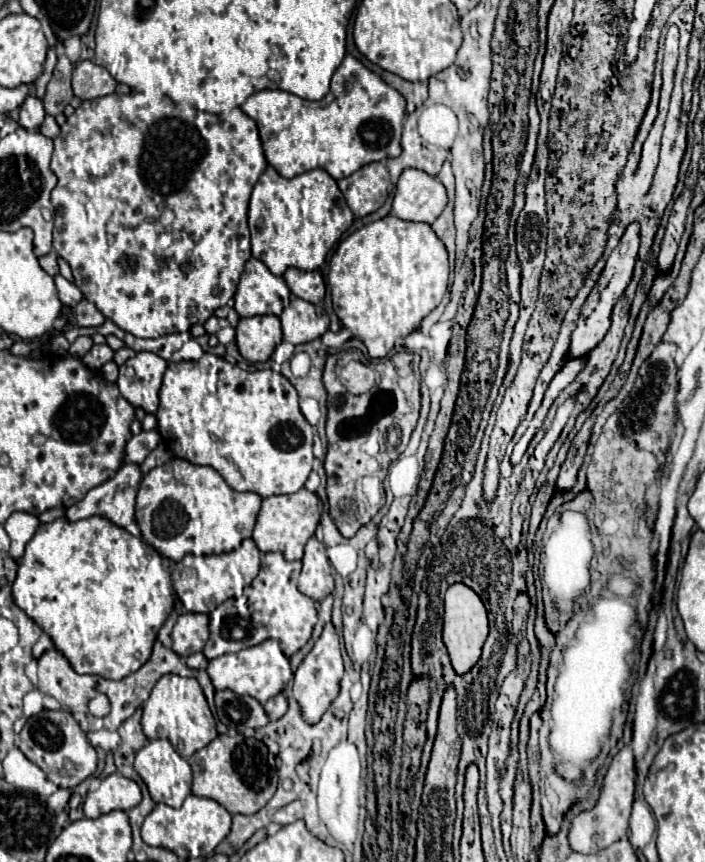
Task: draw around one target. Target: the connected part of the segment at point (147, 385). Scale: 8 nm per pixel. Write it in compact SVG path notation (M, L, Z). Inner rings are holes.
M140 352L126 360L120 368L118 388L120 394L134 406L148 414L158 410L158 388L162 386L168 362L150 352Z

